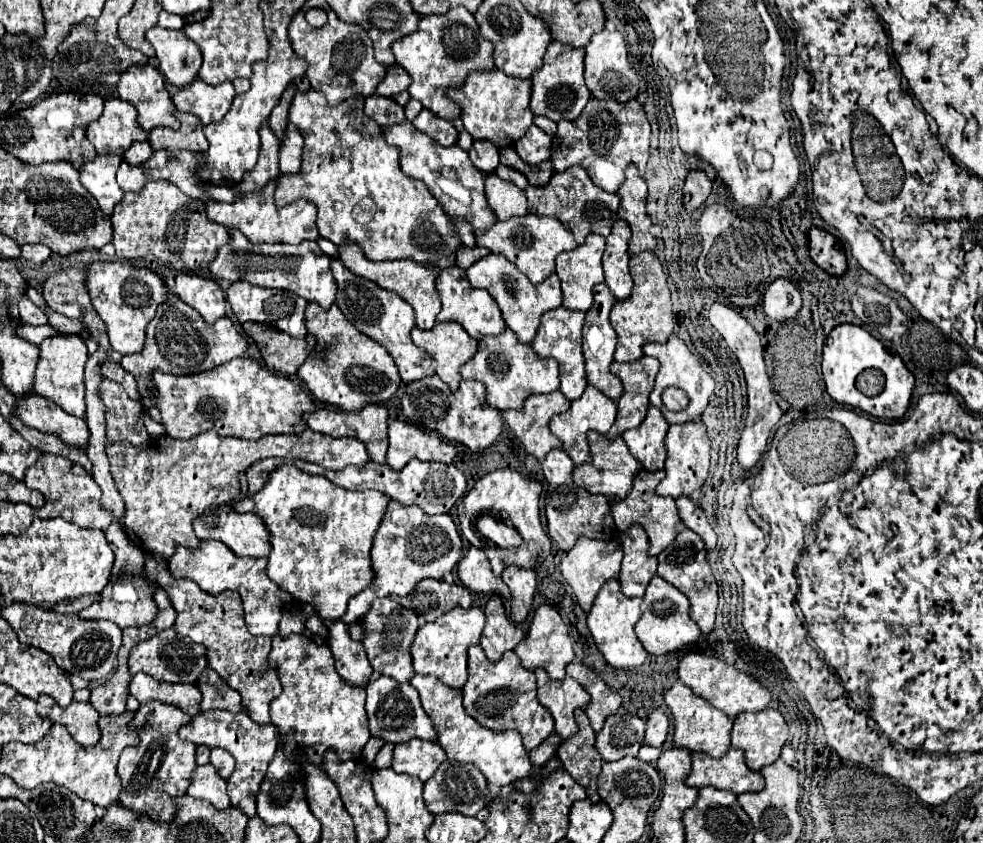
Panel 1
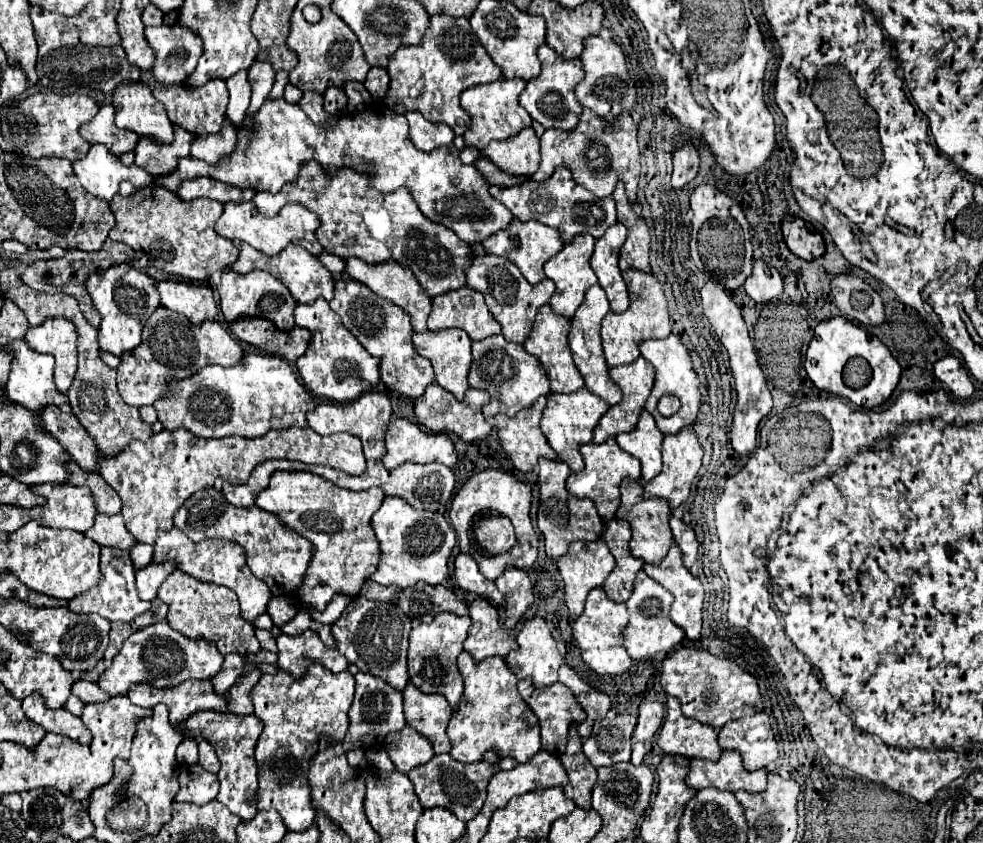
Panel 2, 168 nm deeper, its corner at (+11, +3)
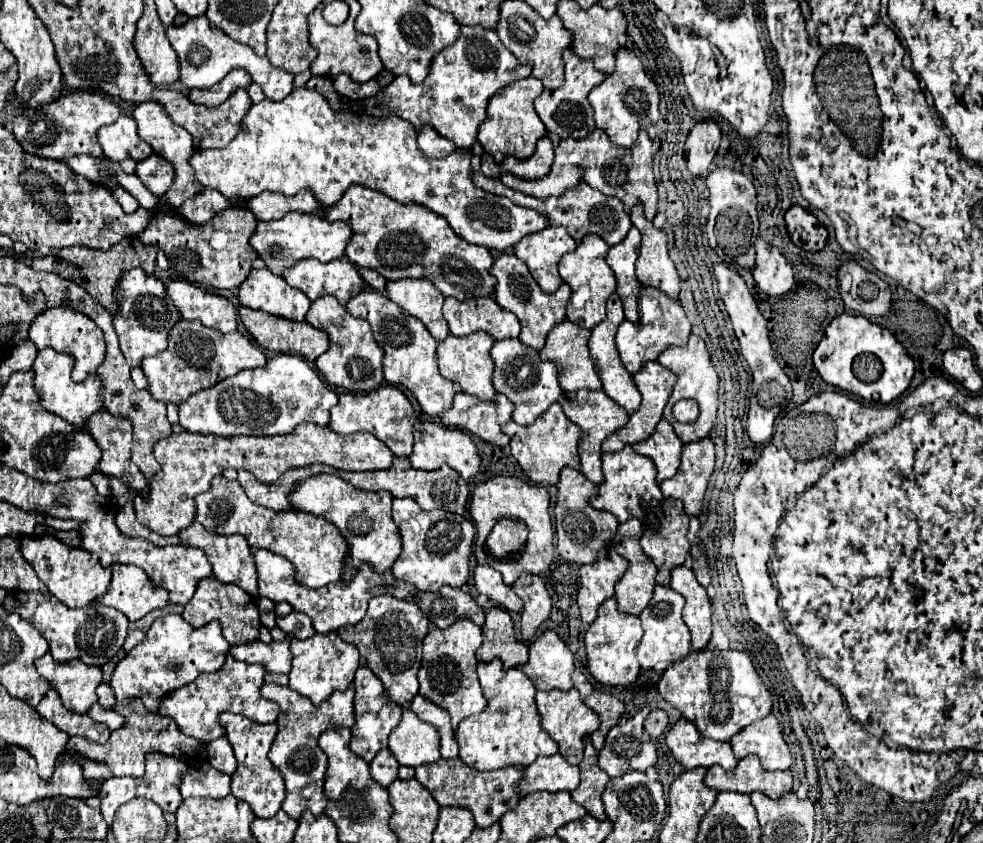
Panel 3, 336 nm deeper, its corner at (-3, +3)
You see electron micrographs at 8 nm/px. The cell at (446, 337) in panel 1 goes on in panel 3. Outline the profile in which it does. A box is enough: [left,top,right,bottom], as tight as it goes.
[438,332,496,400]

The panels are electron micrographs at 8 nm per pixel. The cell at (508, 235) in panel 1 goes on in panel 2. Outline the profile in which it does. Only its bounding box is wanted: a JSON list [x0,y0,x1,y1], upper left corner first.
[482,218,564,284]

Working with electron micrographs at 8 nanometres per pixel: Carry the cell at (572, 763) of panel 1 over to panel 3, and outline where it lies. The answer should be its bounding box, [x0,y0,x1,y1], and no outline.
[572,738,608,820]

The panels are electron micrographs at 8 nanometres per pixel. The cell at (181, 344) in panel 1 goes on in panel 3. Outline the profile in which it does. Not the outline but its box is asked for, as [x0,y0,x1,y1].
[142,320,266,404]

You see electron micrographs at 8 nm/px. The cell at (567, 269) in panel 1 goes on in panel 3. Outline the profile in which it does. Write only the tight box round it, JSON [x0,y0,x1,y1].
[560,234,616,330]

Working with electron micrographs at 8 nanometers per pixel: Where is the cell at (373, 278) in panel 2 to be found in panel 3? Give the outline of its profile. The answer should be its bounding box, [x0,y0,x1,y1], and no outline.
[386,278,450,342]

